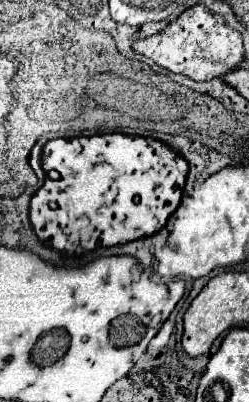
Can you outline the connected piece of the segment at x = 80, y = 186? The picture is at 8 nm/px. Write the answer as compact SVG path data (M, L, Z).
M95 134L79 138L53 138L43 146L41 166L45 172L59 172L59 178L45 178L43 186L31 200L31 224L37 238L57 252L77 254L95 250L97 246L117 246L159 232L167 218L179 206L185 178L189 172L187 160L169 144L129 134Z

